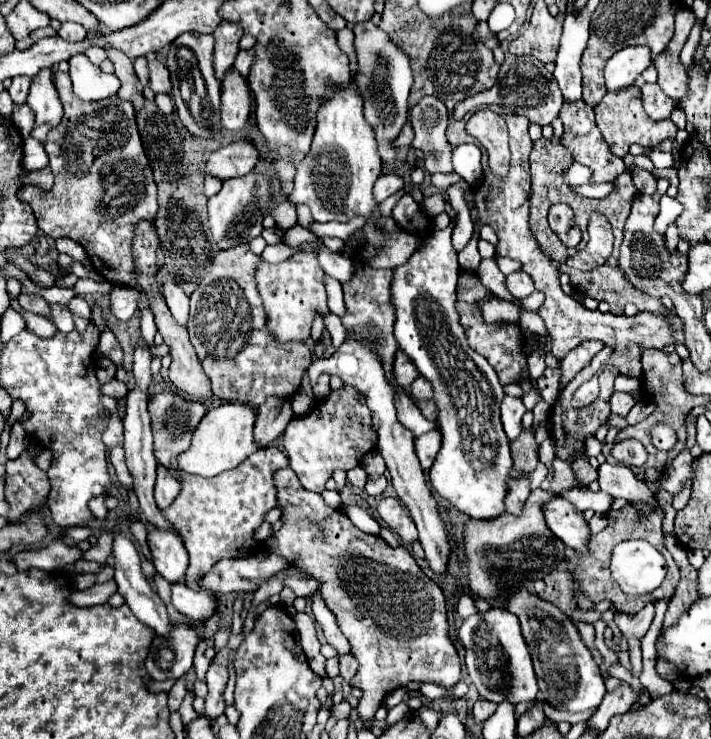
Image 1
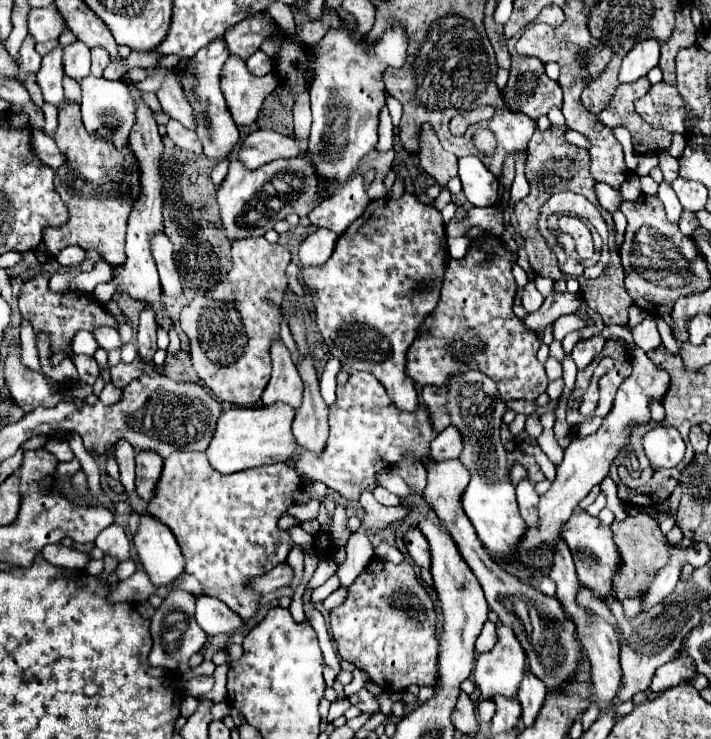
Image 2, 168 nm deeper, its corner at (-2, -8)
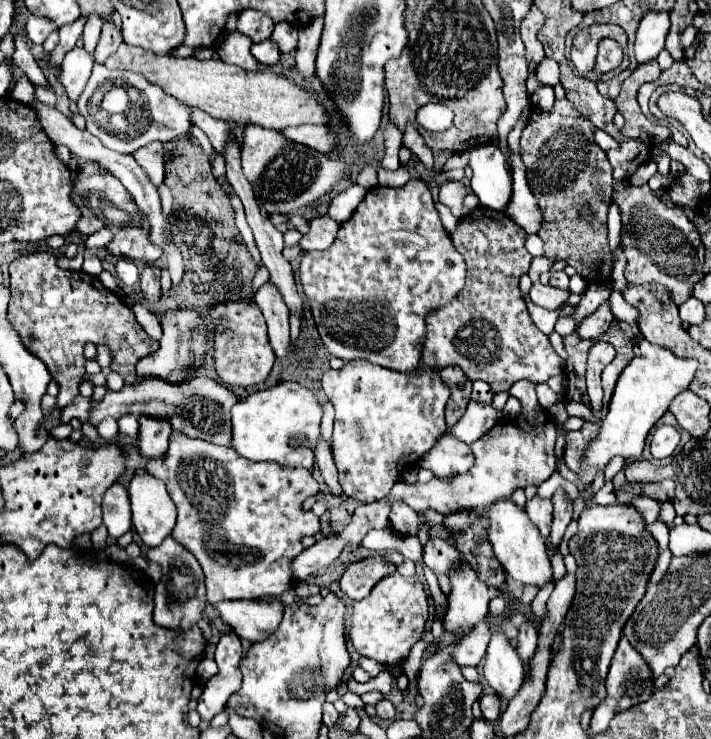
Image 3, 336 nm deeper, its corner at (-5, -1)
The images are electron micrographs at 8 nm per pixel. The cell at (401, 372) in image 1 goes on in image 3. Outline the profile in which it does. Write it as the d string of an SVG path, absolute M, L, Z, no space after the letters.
M477 207L473 213L469 213L465 219L461 219L461 221L457 223L457 227L455 227L449 235L451 235L451 241L453 241L455 249L465 257L465 263L467 263L467 283L465 283L463 293L461 293L453 303L449 303L449 305L445 305L445 307L441 307L441 309L437 309L437 311L433 311L433 313L427 315L427 337L425 337L425 345L423 345L423 363L425 363L427 367L431 367L431 369L435 369L435 367L437 367L437 369L443 369L443 367L459 365L471 381L477 381L477 379L487 381L495 393L499 393L499 391L509 391L509 387L511 387L515 381L519 381L519 379L527 379L527 381L531 381L531 383L543 383L543 381L547 381L547 379L553 377L553 375L561 375L561 373L563 373L563 365L561 365L563 359L553 351L553 347L551 347L551 343L549 343L549 337L547 337L545 333L541 333L541 331L537 329L537 325L533 323L533 319L531 319L531 315L529 315L529 311L527 311L527 305L525 305L525 301L523 301L523 297L521 297L521 291L519 291L519 279L521 279L521 275L525 275L525 273L529 271L531 259L533 259L533 257L527 253L527 249L525 249L527 233L525 233L519 225L515 225L505 213L487 211L487 207Z

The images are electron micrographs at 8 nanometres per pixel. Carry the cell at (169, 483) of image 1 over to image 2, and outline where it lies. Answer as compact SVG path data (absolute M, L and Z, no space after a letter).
M156 452L136 454L136 492L144 502L150 502L162 474L162 458Z

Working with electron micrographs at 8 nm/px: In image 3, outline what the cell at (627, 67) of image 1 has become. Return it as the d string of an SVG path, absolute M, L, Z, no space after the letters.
M649 11L637 29L635 39L635 57L639 63L655 59L665 47L665 37L669 33L669 13L667 11Z

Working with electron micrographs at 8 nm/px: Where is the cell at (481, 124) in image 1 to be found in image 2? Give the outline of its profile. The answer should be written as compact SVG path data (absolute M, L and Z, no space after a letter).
M478 128L472 136L472 142L474 142L476 150L486 156L492 156L496 152L496 136L488 128Z

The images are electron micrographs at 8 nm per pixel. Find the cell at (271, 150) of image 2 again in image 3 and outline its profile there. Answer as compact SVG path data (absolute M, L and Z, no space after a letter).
M299 125L299 127L289 127L281 133L287 139L307 145L319 153L325 153L325 155L337 147L335 133L331 133L331 129L327 129L325 125Z

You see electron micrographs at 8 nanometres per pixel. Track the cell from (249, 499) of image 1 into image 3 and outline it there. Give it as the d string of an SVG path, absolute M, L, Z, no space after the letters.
M171 433L171 443L163 459L151 459L145 467L153 477L165 481L167 491L177 507L177 525L173 539L185 545L201 563L207 585L207 601L225 599L263 599L279 597L295 585L291 579L291 559L303 551L303 537L319 533L319 517L303 511L303 501L317 495L319 485L303 467L279 467L279 463L255 463L235 455L233 449Z

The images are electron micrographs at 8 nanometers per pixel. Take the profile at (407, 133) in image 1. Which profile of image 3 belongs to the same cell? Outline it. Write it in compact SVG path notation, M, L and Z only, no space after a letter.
M245 125L243 143L241 143L241 163L243 173L253 185L255 197L263 203L267 213L291 215L321 199L337 185L347 173L349 165L343 161L333 161L327 155L303 147L299 143L291 143L291 139L283 139L275 129L263 129L255 125Z

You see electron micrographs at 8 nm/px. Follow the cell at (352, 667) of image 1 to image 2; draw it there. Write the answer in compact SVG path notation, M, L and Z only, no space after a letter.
M360 690L360 692L352 694L348 700L350 700L352 706L360 708L362 712L372 712L372 714L378 712L378 702L376 702L376 698L368 690Z

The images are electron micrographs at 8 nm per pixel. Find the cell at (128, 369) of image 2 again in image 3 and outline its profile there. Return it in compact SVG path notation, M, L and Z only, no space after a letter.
M31 253L17 257L9 265L11 279L11 301L7 309L7 319L19 331L23 345L35 357L39 357L51 377L59 385L59 395L55 403L55 411L41 421L39 429L53 429L59 425L59 411L73 403L79 395L79 385L85 377L85 359L83 347L85 343L105 345L111 351L111 369L117 371L125 383L137 379L135 365L141 357L157 351L157 341L151 339L143 327L137 323L129 305L119 299L113 291L105 289L101 281L89 273L63 271L57 267L57 259L53 253Z

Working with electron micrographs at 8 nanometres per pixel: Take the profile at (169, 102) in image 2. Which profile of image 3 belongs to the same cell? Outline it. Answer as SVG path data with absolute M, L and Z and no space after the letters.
M193 109L193 123L205 131L211 145L223 155L223 147L227 147L227 143L233 139L229 123L221 121L221 119L213 119L211 115L207 115L199 109Z

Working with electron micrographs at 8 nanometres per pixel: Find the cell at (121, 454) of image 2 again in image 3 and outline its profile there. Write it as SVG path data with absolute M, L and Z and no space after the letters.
M123 415L123 419L119 419L119 431L121 431L125 437L137 439L139 421L135 419L135 415Z

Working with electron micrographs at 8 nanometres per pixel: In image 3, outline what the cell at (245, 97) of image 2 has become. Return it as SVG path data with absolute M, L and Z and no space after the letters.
M231 31L231 33L223 33L221 35L223 43L219 43L217 47L217 55L221 61L231 63L231 65L239 65L241 69L247 71L257 71L259 63L253 59L251 55L251 39L247 39L247 35L239 33L239 31Z

